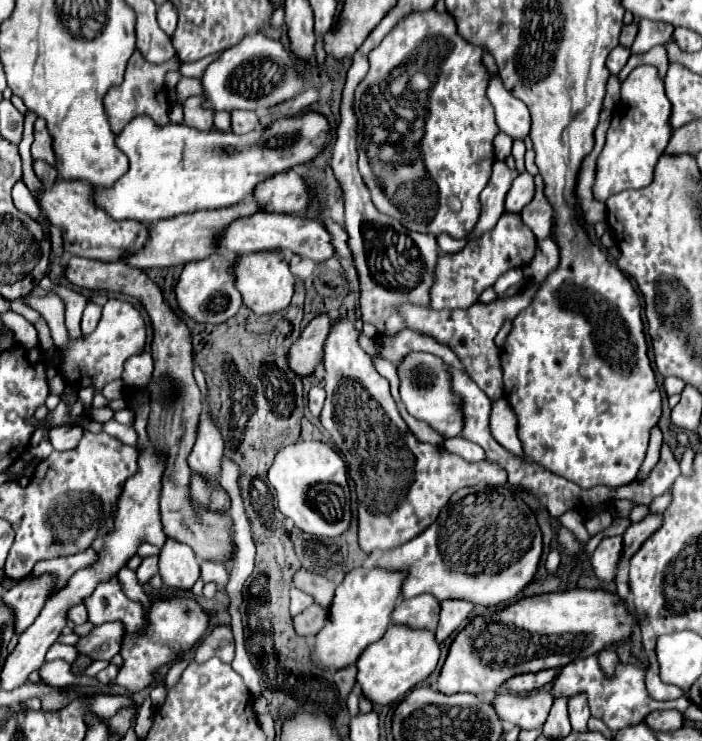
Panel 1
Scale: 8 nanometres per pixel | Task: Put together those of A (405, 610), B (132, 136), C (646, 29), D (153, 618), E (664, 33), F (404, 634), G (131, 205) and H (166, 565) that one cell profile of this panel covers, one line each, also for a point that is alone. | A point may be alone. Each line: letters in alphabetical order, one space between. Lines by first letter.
A
B G
C E
D
F
H

